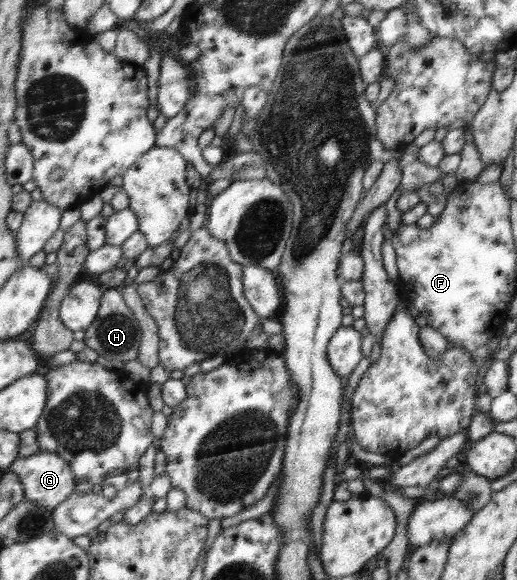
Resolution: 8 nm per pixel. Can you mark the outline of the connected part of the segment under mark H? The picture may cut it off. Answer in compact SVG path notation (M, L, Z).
M109 288L100 298L100 307L96 319L84 330L84 343L93 349L100 357L119 365L123 361L136 359L142 339L142 330L133 311L124 303L118 289Z

